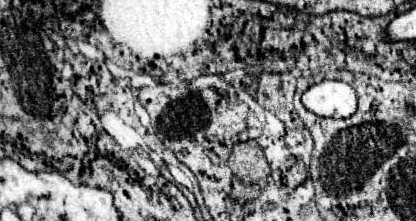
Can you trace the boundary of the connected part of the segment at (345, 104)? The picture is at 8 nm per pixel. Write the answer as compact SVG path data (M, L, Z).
M323 80L303 94L303 106L323 118L349 118L357 110L357 94L345 82Z

